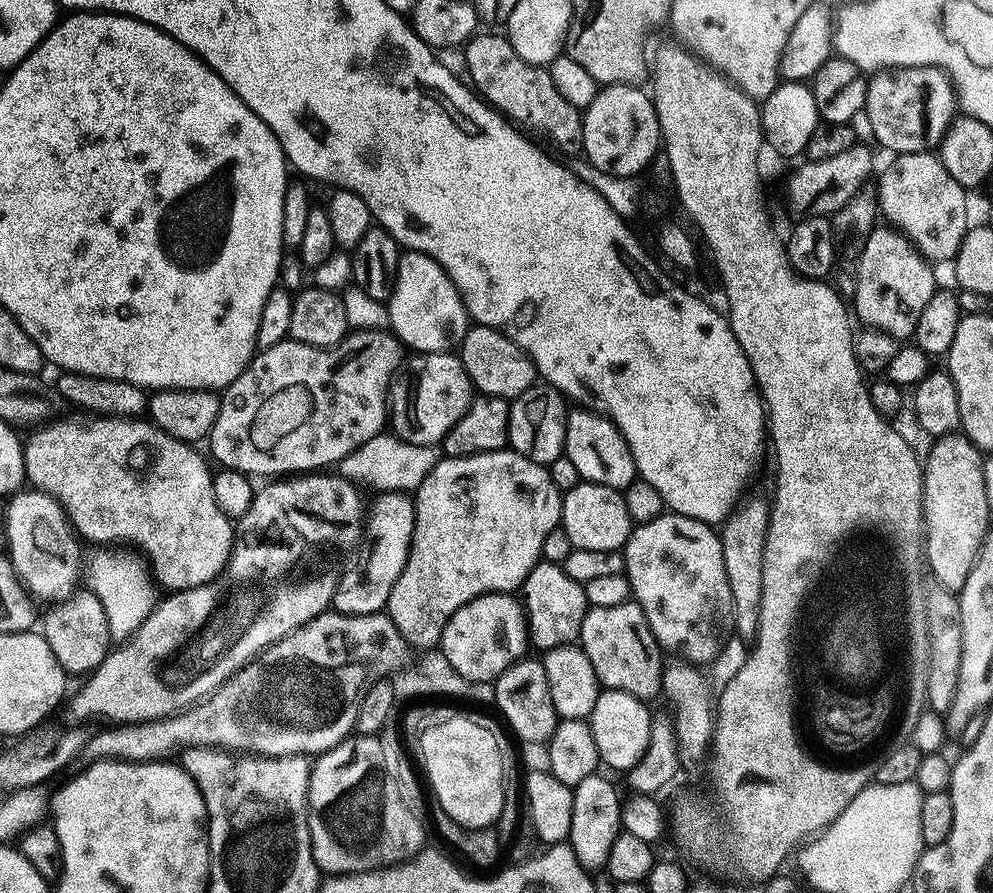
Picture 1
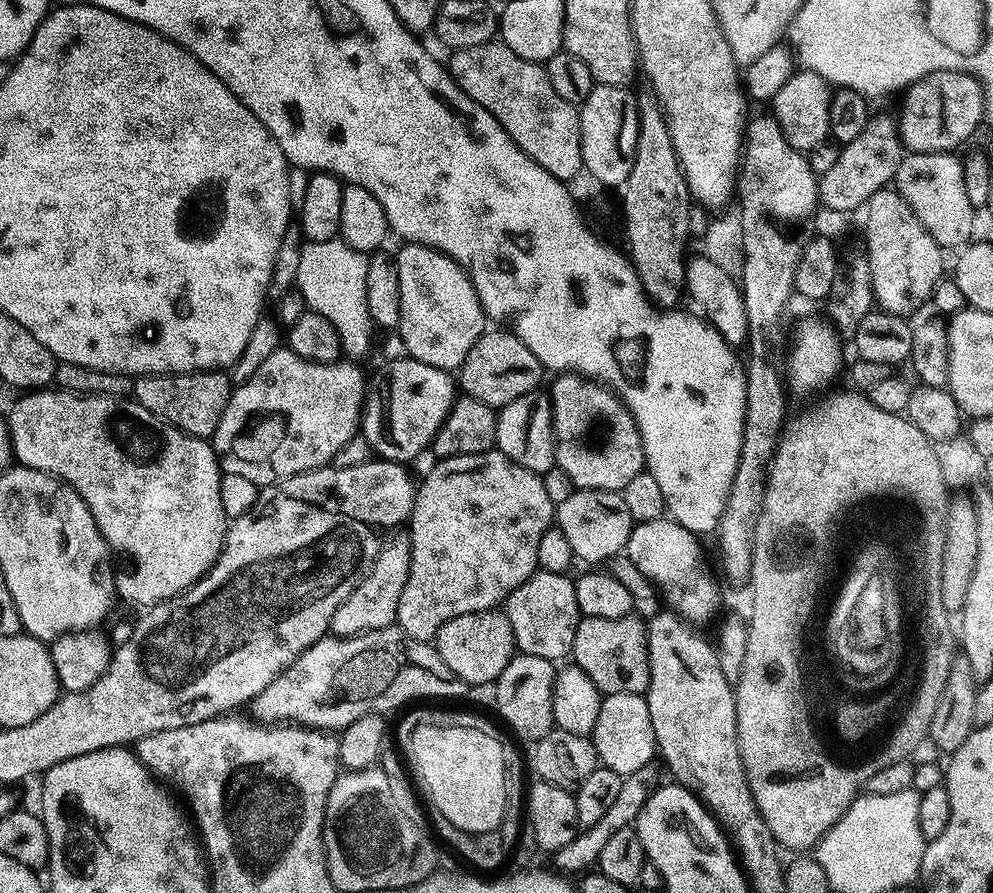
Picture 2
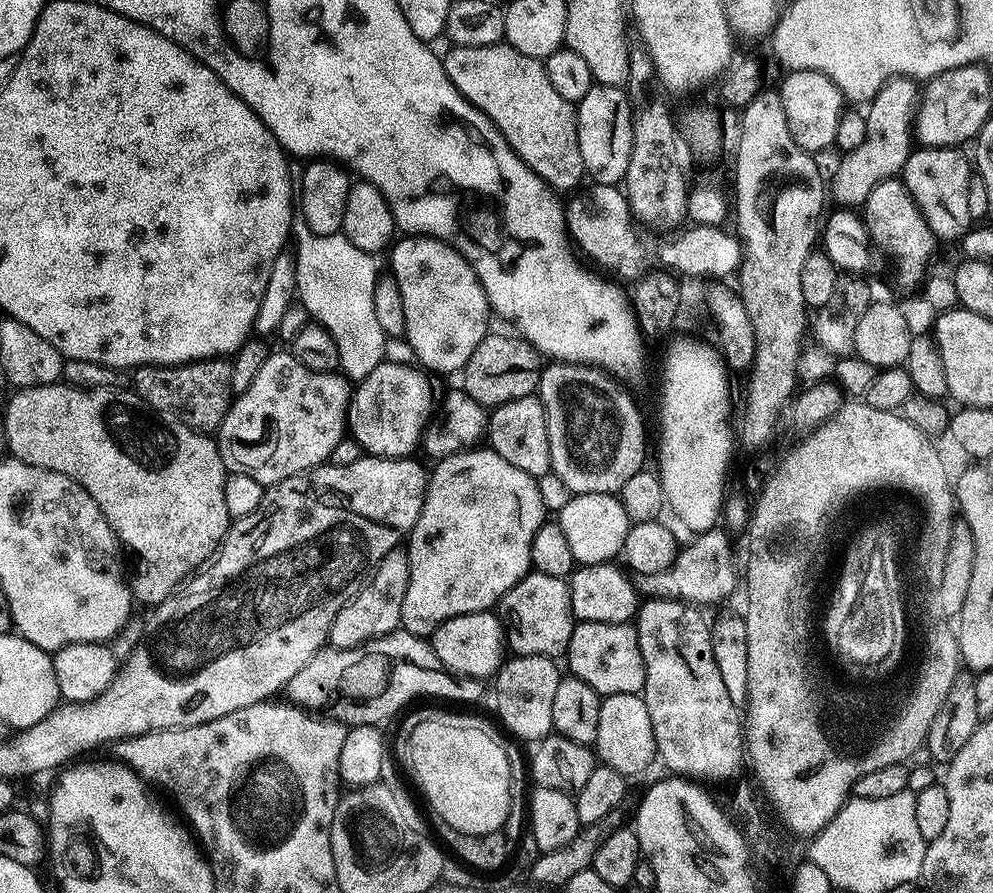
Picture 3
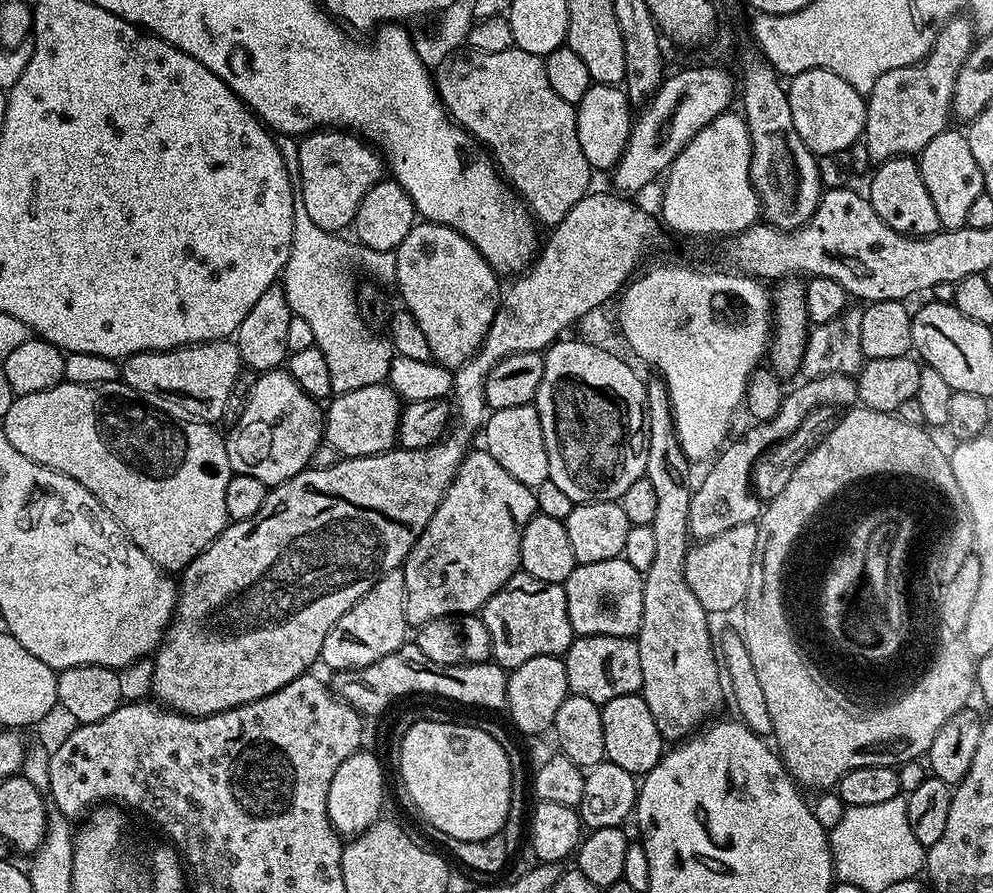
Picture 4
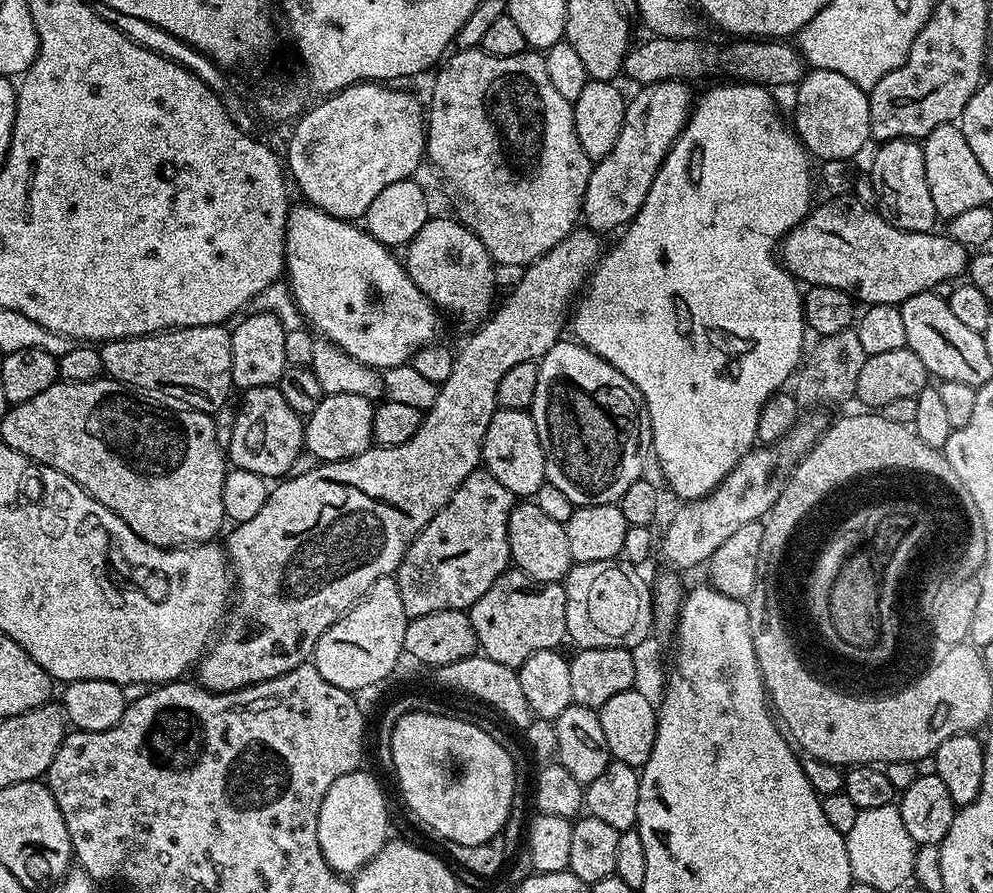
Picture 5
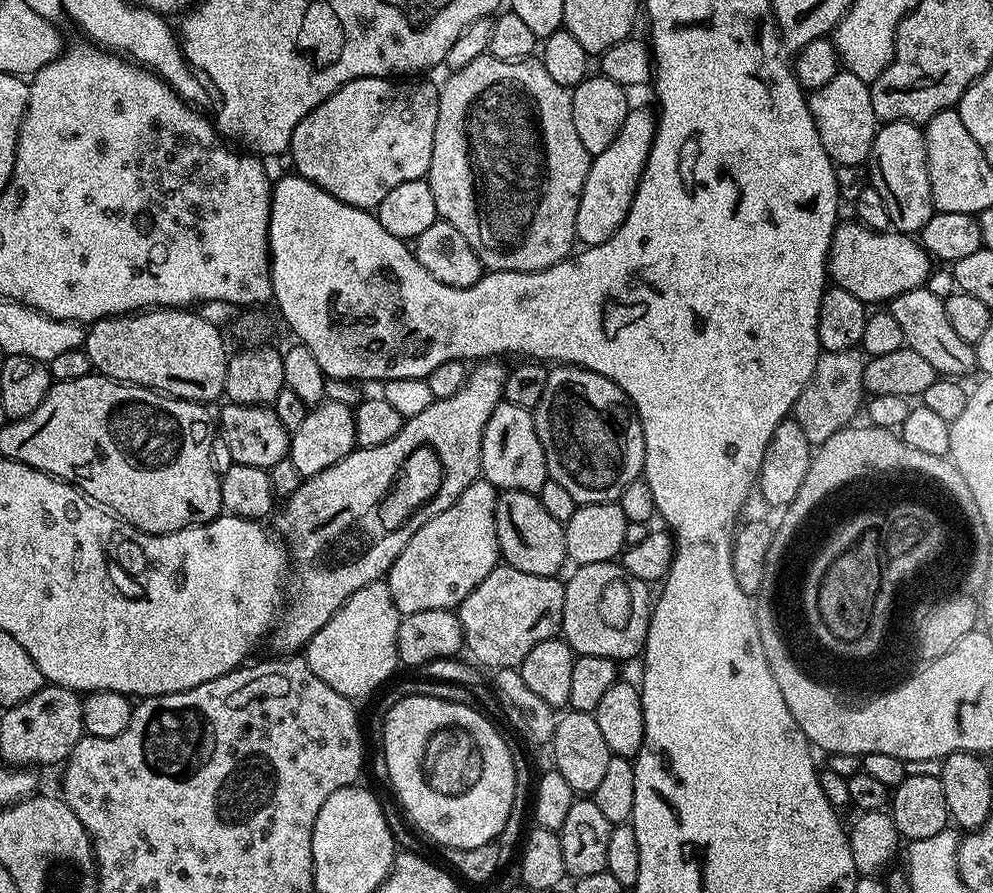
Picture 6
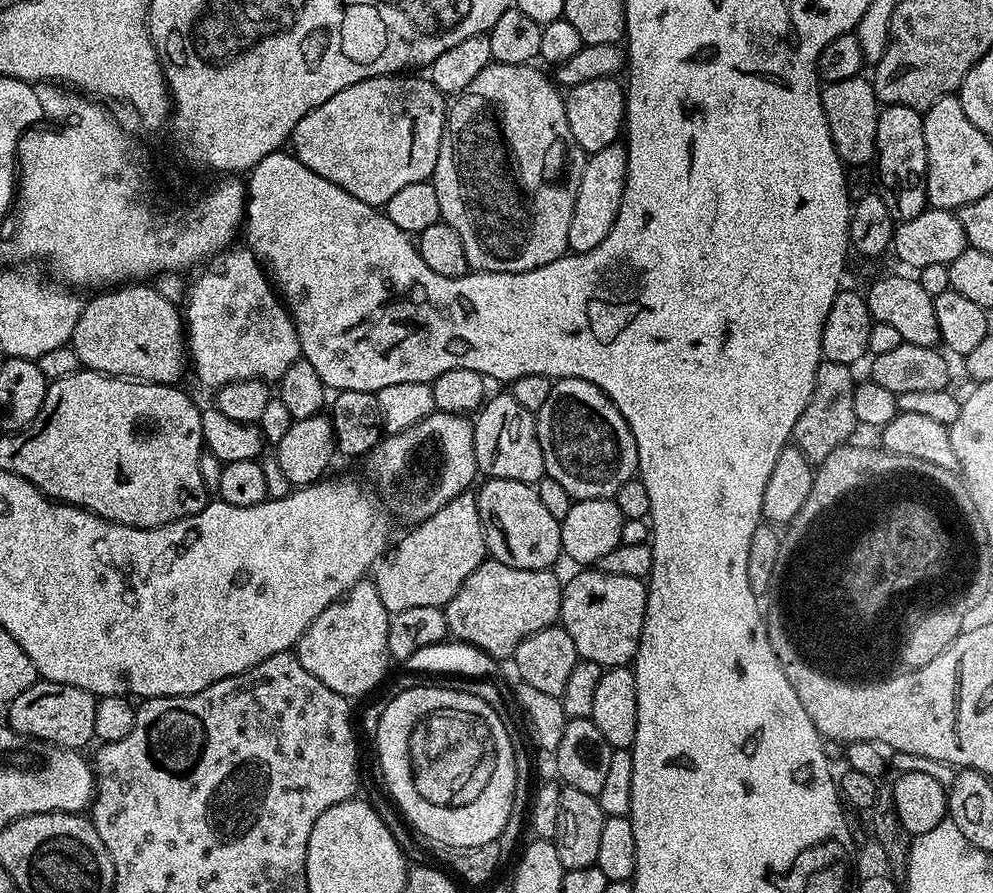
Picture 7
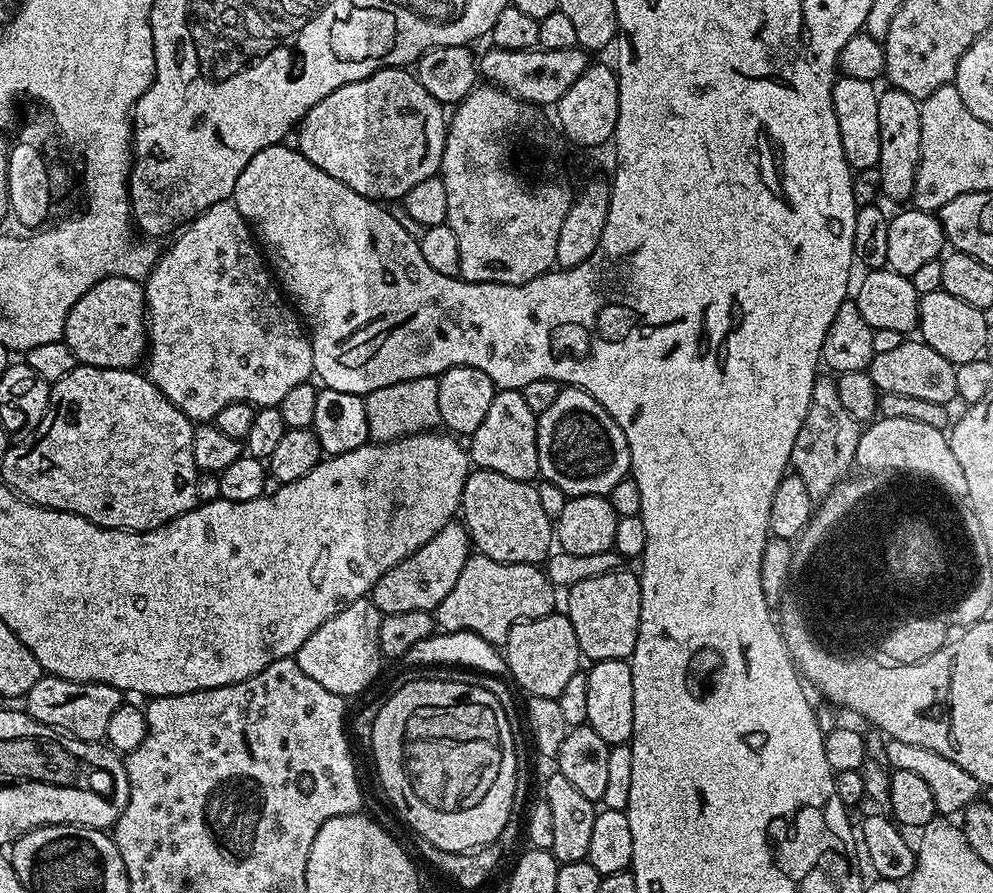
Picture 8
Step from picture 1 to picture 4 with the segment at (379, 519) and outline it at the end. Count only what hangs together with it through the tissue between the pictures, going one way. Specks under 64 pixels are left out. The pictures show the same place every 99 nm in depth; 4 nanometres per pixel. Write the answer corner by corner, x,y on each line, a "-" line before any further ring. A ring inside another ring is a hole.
400,570
387,572
349,612
334,622
330,634
326,634
326,642
322,642
319,659
322,664
324,660
325,666
332,668
333,673
353,672
356,668
377,664
386,658
386,654
394,654
409,636
404,573

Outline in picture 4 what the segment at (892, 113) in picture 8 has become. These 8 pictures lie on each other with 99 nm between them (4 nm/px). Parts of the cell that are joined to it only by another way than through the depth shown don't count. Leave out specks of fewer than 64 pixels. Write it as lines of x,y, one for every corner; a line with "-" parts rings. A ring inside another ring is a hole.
895,156
877,163
871,173
866,195
878,218
886,222
895,232
903,236
933,236
941,231
938,222
938,210
934,210
934,201
930,199
930,190
922,182
920,165
911,156

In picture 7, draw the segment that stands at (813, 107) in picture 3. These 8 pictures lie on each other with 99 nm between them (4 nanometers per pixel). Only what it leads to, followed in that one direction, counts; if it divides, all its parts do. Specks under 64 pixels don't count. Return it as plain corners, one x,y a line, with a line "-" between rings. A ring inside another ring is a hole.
859,75
846,78
846,82
824,84
822,106
826,110
826,122
830,126
830,138
840,159
848,166
871,165
876,154
876,131
880,117
880,108
871,79

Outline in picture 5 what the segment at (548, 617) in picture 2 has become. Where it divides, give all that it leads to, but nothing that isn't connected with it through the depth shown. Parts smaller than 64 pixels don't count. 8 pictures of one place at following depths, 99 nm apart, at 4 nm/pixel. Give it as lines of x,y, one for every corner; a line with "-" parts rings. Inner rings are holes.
519,570
502,573
467,613
474,626
479,651
494,662
502,662
502,666
515,669
519,669
530,654
538,654
538,650
559,649
568,635
563,583
538,582

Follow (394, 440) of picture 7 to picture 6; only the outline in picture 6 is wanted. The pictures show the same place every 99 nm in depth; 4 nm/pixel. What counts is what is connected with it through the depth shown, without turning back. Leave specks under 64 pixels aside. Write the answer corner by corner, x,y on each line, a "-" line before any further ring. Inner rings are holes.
496,358
479,361
469,371
466,382
462,386
462,390
458,390
458,394
450,394
450,398
433,400
430,406
426,406
426,410
422,410
422,414
407,417
402,430
398,430
398,434
394,434
394,438
390,438
390,442
382,442
382,446
374,446
373,448
356,448
349,456
342,458
342,462
334,462
334,466
307,477
293,490
292,497
285,502
284,509
280,512
280,528
288,535
286,548
290,553
290,564
294,569
294,575
290,580
290,603
283,609
282,615
270,636
272,648
276,651
273,653
296,654
307,649
308,643
314,638
314,634
318,634
318,630
322,630
322,626
326,626
326,622
330,622
332,617
330,610
334,610
334,606
342,607
346,598
350,598
350,594
354,594
354,590
362,590
362,586
370,586
370,582
375,580
384,580
388,575
390,566
394,566
398,554
402,554
402,550
406,550
406,542
410,542
410,538
414,534
418,534
418,530
422,530
422,526
426,522
430,522
430,518
442,514
442,510
451,506
462,494
462,490
466,490
466,486
473,484
481,475
480,455
482,454
484,427
486,422
490,422
490,414
494,414
494,410
502,402
504,395
506,368
505,365
500,364
503,363

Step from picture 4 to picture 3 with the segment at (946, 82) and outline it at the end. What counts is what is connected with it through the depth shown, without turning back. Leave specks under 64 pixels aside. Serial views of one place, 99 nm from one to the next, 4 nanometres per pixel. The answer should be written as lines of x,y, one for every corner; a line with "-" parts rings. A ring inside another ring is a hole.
897,76
880,87
866,108
868,125
865,141
854,151
843,153
842,166
830,182
830,196
840,203
837,205
863,205
864,199
870,190
874,190
874,186
878,186
878,182
886,182
903,173
908,156
914,151
914,121
921,104
922,88
915,79

